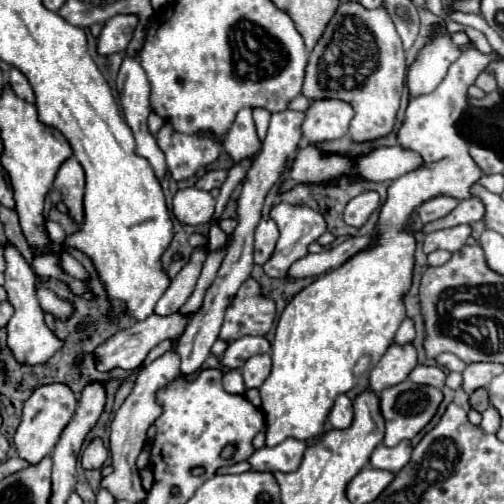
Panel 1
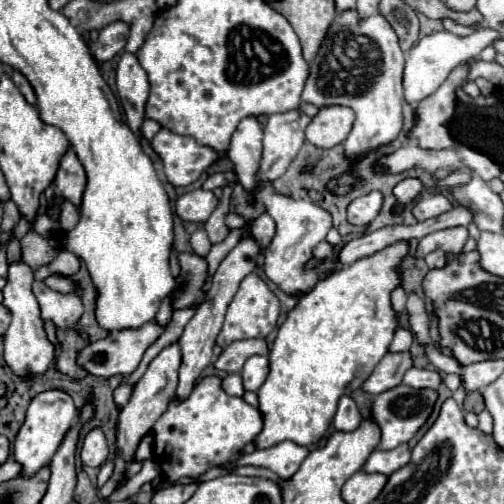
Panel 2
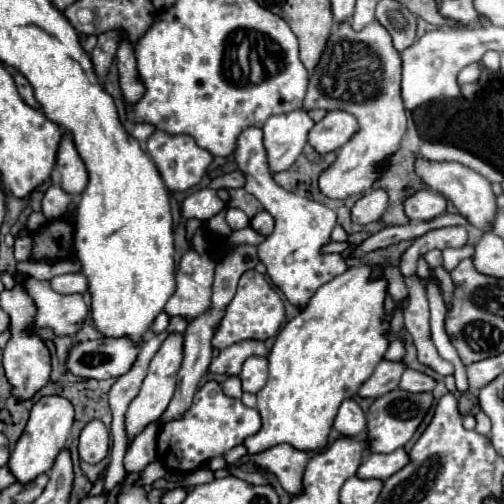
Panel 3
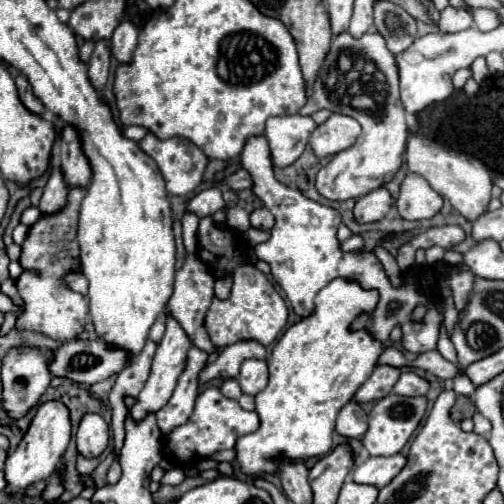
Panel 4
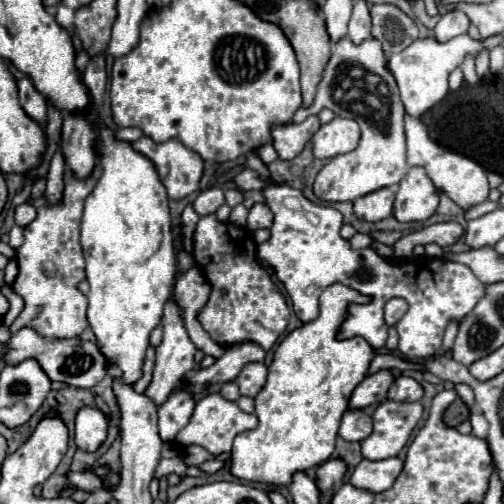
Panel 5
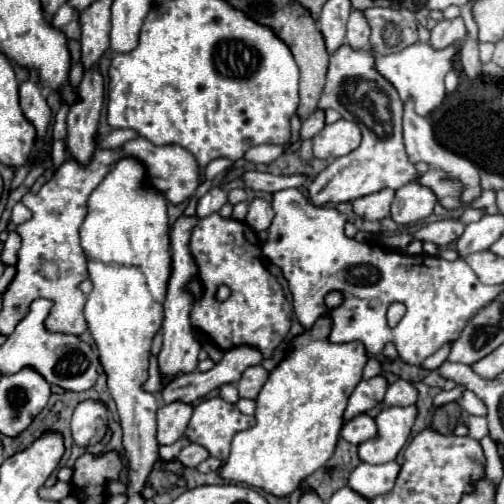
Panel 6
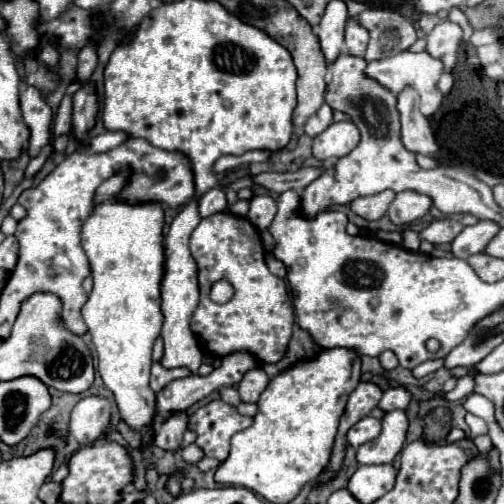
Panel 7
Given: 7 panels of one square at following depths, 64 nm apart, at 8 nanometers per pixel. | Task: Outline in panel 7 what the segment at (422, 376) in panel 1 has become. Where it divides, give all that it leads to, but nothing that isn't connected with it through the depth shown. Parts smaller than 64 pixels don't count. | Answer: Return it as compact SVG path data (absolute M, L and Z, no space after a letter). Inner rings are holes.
M388 388L382 394L382 400L378 402L378 408L382 412L392 412L396 410L404 410L410 402L410 394L406 392L406 388Z

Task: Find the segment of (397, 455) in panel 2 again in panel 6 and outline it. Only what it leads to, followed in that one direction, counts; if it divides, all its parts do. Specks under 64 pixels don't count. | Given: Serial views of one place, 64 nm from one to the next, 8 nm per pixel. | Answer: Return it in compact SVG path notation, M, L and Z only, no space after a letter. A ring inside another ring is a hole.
M386 462L386 464L360 464L348 480L348 486L358 492L360 496L372 500L380 494L388 494L394 488L394 482L398 478L400 466L396 462Z

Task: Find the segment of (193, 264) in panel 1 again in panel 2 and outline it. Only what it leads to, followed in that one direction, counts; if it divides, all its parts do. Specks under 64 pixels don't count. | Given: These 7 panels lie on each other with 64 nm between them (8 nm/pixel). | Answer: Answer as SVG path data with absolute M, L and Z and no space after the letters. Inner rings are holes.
M168 296L162 304L160 304L160 310L158 310L158 314L156 314L156 324L158 326L166 326L168 322L170 322L170 318L172 318L172 296Z

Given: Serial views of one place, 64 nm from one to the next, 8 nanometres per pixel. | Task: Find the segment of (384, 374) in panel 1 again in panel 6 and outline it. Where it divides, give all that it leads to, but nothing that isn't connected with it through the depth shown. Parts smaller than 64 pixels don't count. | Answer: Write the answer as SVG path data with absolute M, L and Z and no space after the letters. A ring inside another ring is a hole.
M376 376L372 380L362 380L348 400L348 406L344 412L344 422L382 404L384 394L386 394L386 380L382 376Z

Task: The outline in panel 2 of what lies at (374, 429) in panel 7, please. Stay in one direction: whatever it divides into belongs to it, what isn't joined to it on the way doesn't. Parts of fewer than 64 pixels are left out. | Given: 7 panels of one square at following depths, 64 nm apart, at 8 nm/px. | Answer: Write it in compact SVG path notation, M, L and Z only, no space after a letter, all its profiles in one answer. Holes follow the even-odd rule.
M342 396L334 416L334 428L340 432L354 432L362 422L362 414L350 396Z

